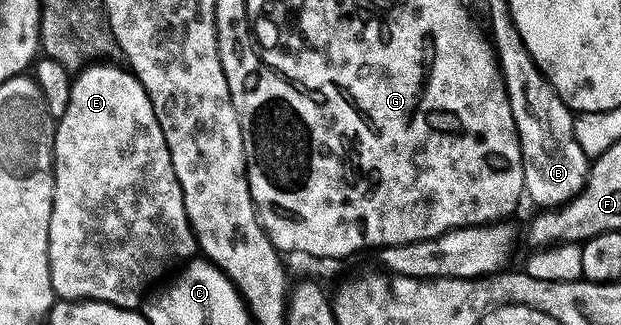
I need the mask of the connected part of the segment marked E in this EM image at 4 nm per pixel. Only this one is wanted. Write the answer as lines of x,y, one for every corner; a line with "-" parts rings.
98,61
82,67
72,76
71,101
67,101
67,113
63,113
63,117
56,120
53,132
53,208
49,226
49,272
53,294
58,300
94,299
96,303
137,309
146,298
145,290
156,279
163,278
176,263
181,265
193,259
199,248
187,217
187,205
183,205
183,189
179,185
179,177
175,177
175,165
171,165
171,153
167,149
163,129
159,129
155,109
151,109
151,101
137,76
124,66
121,67
116,67
113,61

